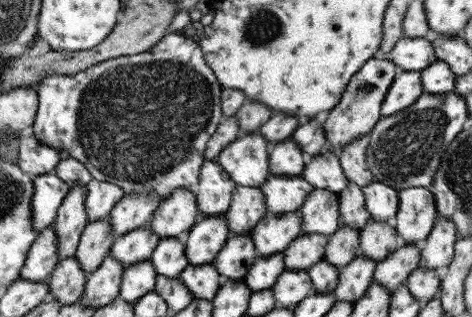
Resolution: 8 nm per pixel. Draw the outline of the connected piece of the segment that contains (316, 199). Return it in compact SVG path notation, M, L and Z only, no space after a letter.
M312 189L298 208L301 214L301 233L330 236L339 226L338 206L335 193Z

